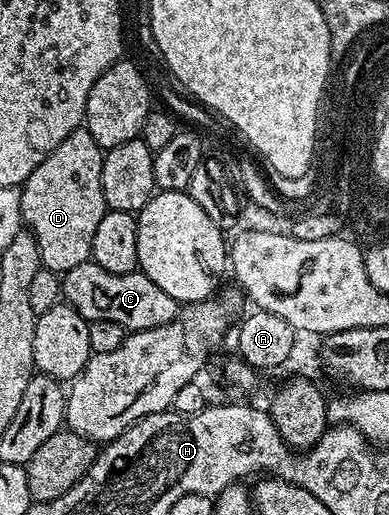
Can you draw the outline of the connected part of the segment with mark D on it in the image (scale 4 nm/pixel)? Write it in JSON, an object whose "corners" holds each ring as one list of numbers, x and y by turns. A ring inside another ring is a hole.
{"corners":[[86,128,74,130,23,182,19,192,23,225,37,240,43,266,48,270,66,272,91,258,97,224,108,211,101,188,104,153]]}

